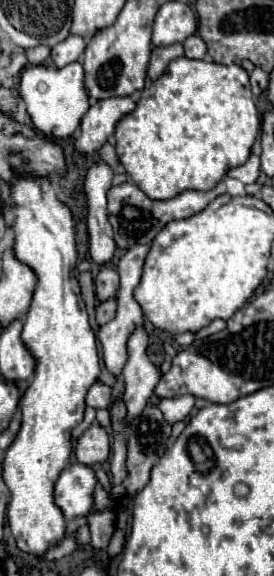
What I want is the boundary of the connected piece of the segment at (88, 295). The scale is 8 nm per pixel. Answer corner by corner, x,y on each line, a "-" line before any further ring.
81,272
81,274
77,276
77,280
79,280
81,296
83,296
83,302
85,302
87,314
89,314
89,322
91,322
91,328
97,332
97,330
99,330
99,324
95,322
95,286
93,286
93,278
91,278
91,272

